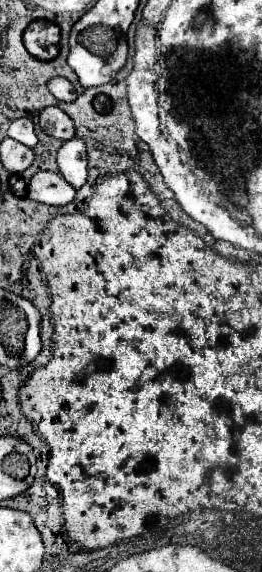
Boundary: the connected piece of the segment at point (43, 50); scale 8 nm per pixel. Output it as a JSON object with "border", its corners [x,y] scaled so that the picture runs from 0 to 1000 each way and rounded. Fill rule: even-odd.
{"border":[[[126,37],[88,61],[103,89],[156,103],[195,107],[225,96],[225,47],[195,37]]]}

